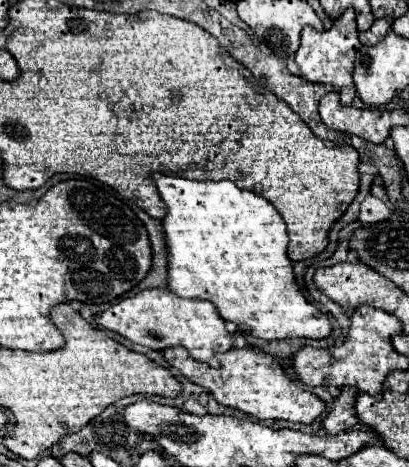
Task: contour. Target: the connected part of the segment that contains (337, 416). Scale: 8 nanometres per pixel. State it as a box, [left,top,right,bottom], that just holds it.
[324,388,360,434]

